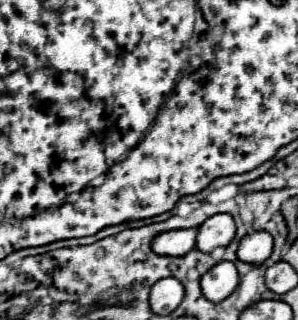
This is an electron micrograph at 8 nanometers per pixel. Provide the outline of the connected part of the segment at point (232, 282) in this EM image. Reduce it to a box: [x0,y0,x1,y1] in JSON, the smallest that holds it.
[201,261,239,303]

